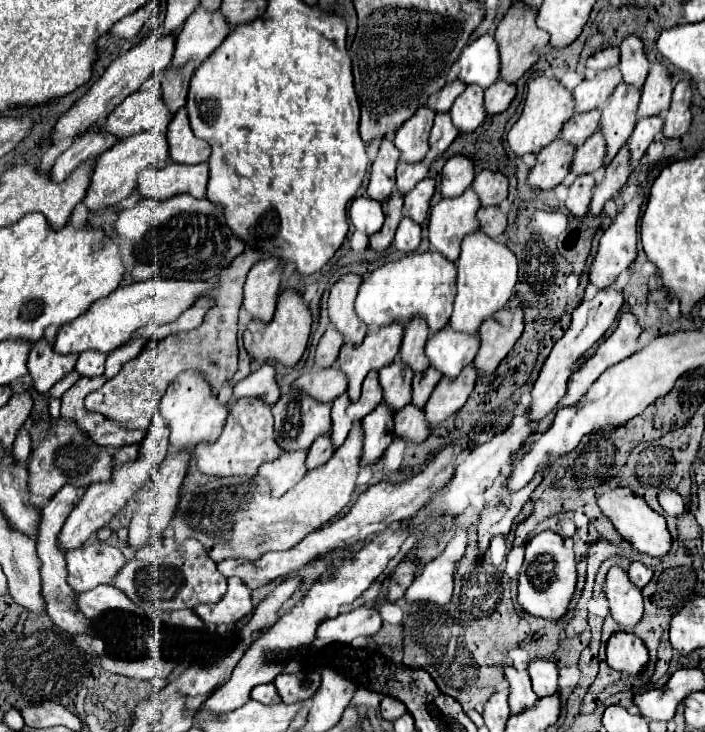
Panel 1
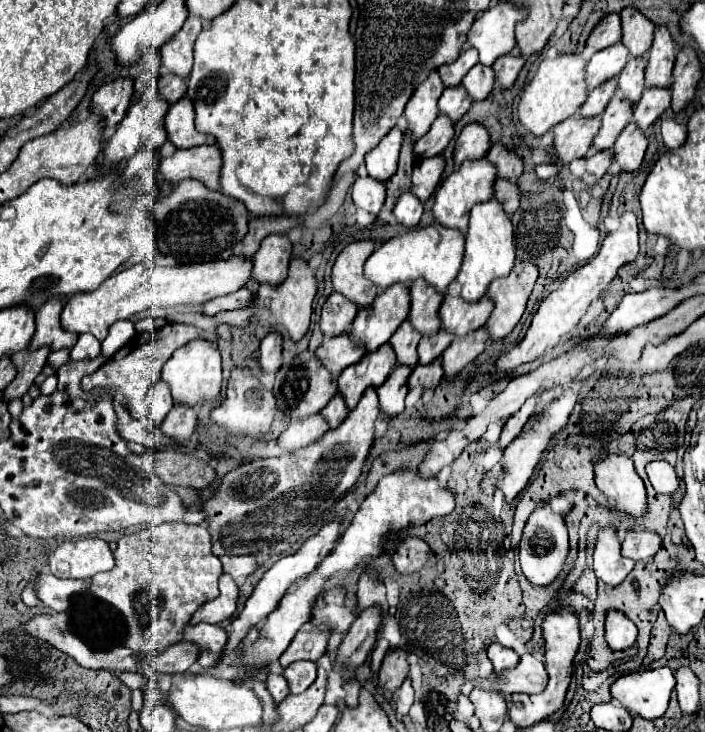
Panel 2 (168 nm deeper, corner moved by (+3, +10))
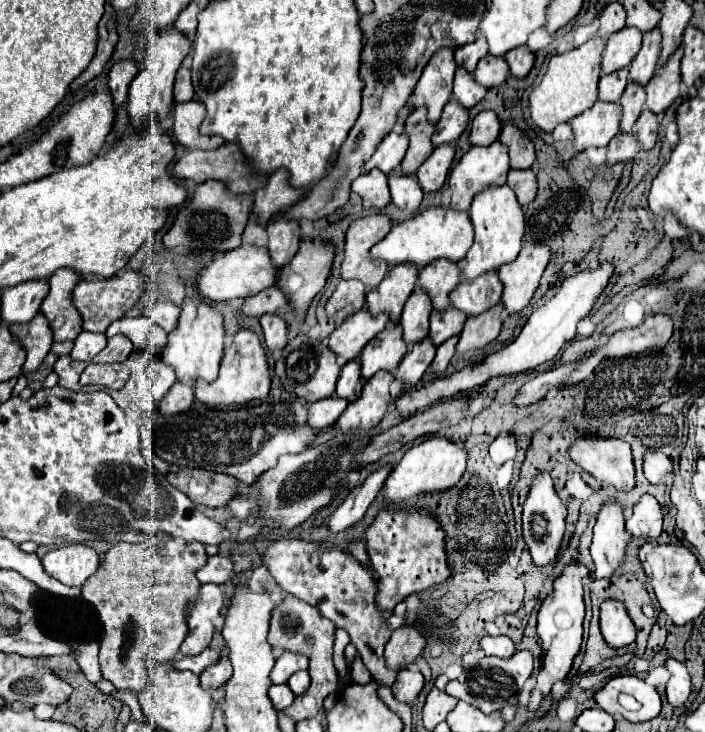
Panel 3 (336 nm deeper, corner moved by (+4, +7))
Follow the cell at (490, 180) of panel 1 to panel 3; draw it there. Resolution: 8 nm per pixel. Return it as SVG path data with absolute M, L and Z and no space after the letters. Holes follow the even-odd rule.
M505 123L503 131L499 135L499 141L503 141L509 147L511 167L513 169L529 169L535 161L535 147L531 139L513 123Z

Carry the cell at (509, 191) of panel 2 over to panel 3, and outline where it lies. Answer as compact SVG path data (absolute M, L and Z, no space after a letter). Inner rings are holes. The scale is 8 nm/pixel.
M511 169L507 183L517 193L517 199L523 207L535 199L537 177L535 177L533 169Z

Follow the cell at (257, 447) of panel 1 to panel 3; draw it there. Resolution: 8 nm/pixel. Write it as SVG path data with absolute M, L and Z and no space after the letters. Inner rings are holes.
M241 329L231 345L225 349L225 355L221 359L221 371L219 377L213 383L207 383L203 379L195 381L195 397L211 407L239 407L247 403L249 399L261 399L267 397L271 387L271 373L267 363L265 347L261 345L259 337L251 329Z

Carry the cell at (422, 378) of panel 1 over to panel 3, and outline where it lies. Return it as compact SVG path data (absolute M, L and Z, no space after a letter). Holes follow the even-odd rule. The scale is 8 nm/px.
M455 307L445 309L445 311L433 311L431 313L429 337L433 337L435 345L441 345L449 337L461 333L465 321L467 321L467 315L461 313L459 309L455 309Z

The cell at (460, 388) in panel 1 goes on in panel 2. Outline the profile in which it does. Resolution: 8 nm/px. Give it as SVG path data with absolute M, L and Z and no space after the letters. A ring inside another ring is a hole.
M486 328L476 330L470 338L454 338L452 344L442 354L442 368L446 380L460 374L468 364L472 364L486 348L490 338L486 338Z

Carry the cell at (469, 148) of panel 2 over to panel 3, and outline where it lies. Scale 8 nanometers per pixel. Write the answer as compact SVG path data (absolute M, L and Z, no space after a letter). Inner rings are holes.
M481 111L471 123L471 145L489 145L501 133L501 121L495 111Z

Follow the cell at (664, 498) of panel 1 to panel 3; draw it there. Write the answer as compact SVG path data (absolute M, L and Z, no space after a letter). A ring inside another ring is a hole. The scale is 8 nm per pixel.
M647 451L643 455L643 469L645 469L645 477L651 483L659 483L659 481L663 481L663 477L667 473L671 473L673 465L671 465L671 459L665 453L661 453L661 451Z

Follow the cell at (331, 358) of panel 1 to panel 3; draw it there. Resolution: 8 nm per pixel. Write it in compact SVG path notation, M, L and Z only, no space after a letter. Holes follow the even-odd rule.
M351 279L351 281L341 281L333 293L333 297L327 301L325 309L327 315L335 321L335 325L341 325L345 317L355 313L357 309L365 307L365 287L361 281Z

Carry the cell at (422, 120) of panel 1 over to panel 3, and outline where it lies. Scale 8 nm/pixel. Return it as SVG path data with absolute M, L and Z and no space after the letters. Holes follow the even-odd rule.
M443 47L439 49L431 59L429 65L425 67L425 73L421 75L421 81L417 83L415 95L423 97L427 111L429 111L429 121L437 123L441 117L443 107L451 99L453 91L453 75L455 75L455 59L453 59L453 49Z

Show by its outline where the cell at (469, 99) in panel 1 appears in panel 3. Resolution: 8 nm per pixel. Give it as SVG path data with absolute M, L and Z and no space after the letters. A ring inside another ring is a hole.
M485 55L485 57L479 61L479 65L477 65L477 69L473 71L473 75L475 75L475 81L479 81L479 83L485 85L487 89L491 89L491 87L501 85L501 83L507 79L507 75L509 75L509 65L507 65L505 57Z

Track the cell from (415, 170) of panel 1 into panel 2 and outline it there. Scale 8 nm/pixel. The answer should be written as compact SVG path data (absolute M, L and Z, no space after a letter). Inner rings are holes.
M440 114L436 118L436 122L432 124L432 128L428 130L428 134L424 134L412 146L412 152L414 152L416 160L426 160L426 158L438 156L448 146L452 136L454 136L454 124L448 118L442 118L442 114Z

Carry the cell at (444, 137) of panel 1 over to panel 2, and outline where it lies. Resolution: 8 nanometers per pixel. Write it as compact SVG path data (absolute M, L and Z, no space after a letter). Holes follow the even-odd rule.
M462 86L446 88L438 100L440 114L448 116L452 122L458 122L470 106L472 106L472 102L470 102L470 98L466 98L466 92L462 90Z

